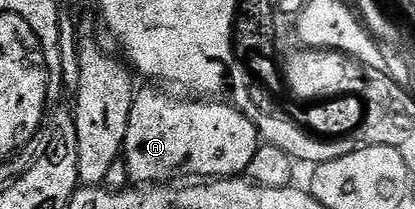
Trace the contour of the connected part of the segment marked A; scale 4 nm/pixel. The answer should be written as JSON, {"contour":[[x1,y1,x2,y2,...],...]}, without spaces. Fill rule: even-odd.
{"contour":[[146,85,146,88,139,90,134,97,132,113,128,117,128,133,126,134,126,146,124,148,124,163,126,159,126,171,135,179,138,185,162,185,167,181,174,181,177,175,202,175,203,180,213,181,216,179,228,179,241,176,248,169,248,161,256,157,256,149,260,146,260,136,256,125,244,113,240,113,229,102,226,101,190,101,194,103,162,103,162,95,153,91,153,86]]}

